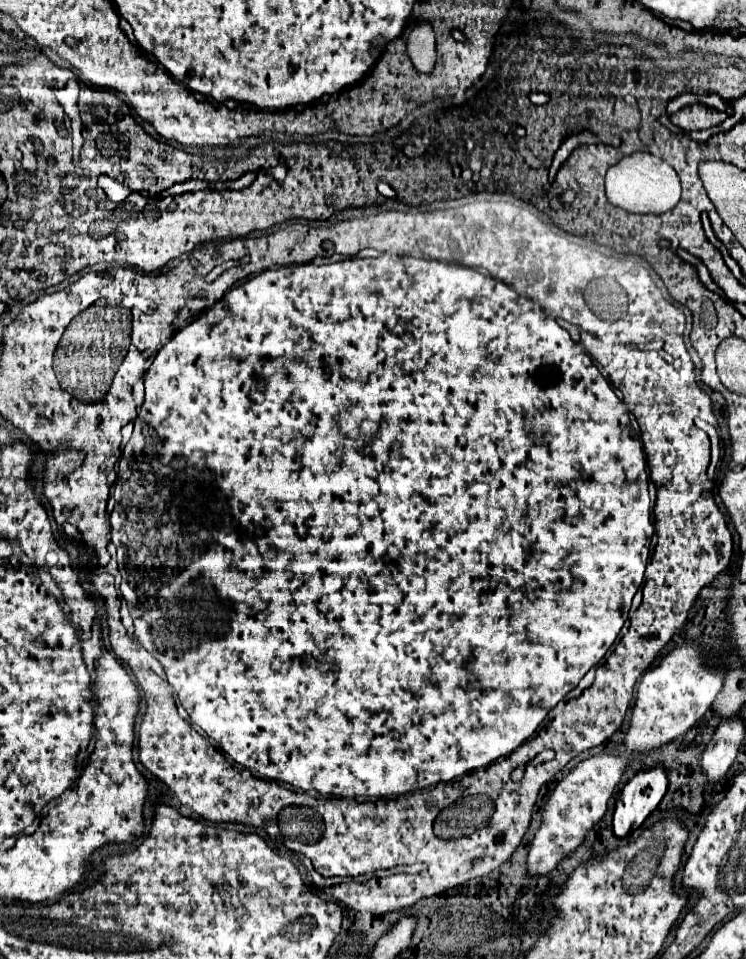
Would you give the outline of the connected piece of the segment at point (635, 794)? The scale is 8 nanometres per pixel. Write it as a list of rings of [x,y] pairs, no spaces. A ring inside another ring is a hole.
[[[656,766],[648,772],[630,778],[616,802],[614,826],[612,826],[614,836],[626,838],[632,832],[636,832],[662,802],[666,786],[668,780],[662,766]]]

